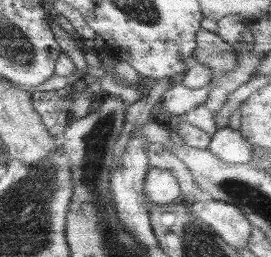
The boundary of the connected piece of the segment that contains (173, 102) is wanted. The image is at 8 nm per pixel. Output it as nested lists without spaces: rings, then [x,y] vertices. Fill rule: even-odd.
[[[177,82],[161,95],[159,102],[164,106],[166,115],[181,116],[185,111],[202,104],[209,91],[211,91],[210,83],[198,89],[188,89]]]

